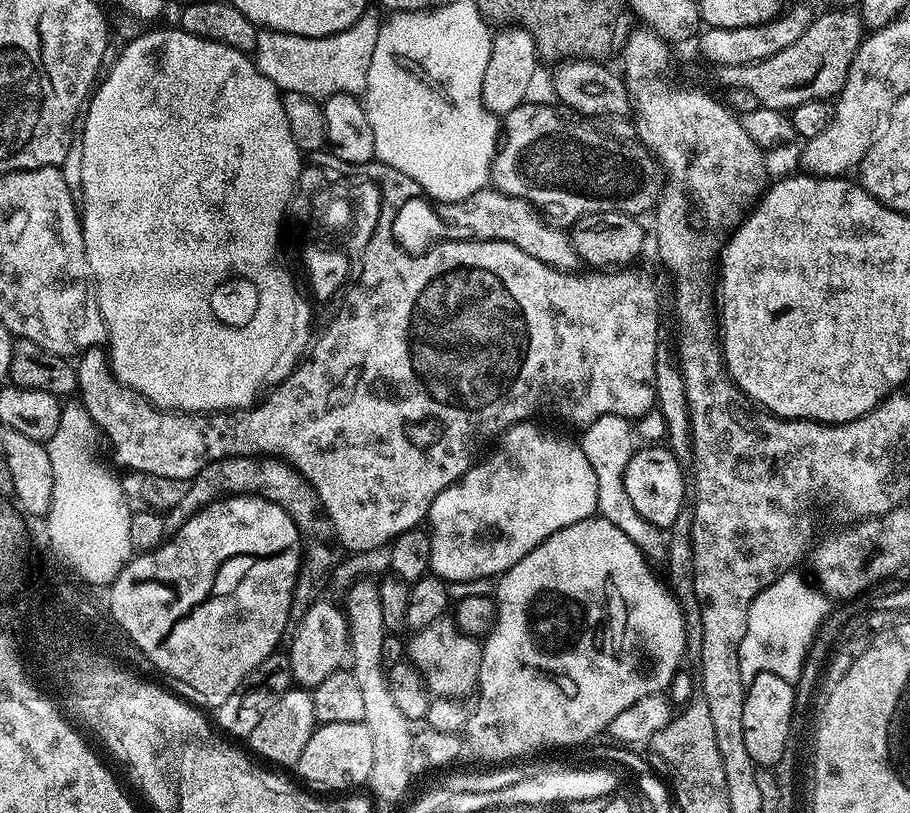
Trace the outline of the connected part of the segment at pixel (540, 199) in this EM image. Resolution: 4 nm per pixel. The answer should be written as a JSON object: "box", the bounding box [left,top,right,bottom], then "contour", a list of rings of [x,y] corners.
{"box":[490,102,662,226],"contour":[[[525,102],[520,104],[514,110],[510,110],[508,115],[502,120],[502,139],[499,141],[495,156],[490,160],[490,184],[491,187],[505,192],[511,196],[517,196],[523,200],[529,200],[533,206],[542,210],[543,215],[551,223],[557,226],[571,226],[581,216],[594,215],[596,212],[624,212],[626,215],[640,218],[643,212],[651,213],[656,207],[656,201],[660,199],[660,190],[662,187],[662,173],[655,156],[639,142],[621,142],[602,134],[595,126],[588,128],[584,124],[567,124],[558,113],[552,108],[547,108],[544,104],[532,104]]]}

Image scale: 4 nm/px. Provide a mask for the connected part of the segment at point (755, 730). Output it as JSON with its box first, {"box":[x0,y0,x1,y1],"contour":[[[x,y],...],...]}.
{"box":[742,672,796,769],"contour":[[[763,672],[747,681],[742,706],[742,735],[746,738],[746,751],[761,769],[776,766],[789,751],[788,735],[792,732],[792,716],[796,706],[793,681],[778,678],[778,674]]]}

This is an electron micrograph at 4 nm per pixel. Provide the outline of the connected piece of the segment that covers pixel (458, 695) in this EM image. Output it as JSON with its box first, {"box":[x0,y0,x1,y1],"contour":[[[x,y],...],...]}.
{"box":[406,618,482,700],"contour":[[[445,618],[430,622],[421,632],[415,633],[406,644],[406,656],[411,665],[420,672],[428,692],[433,697],[445,696],[460,700],[477,691],[480,682],[482,644],[477,637],[460,632],[455,619]]]}

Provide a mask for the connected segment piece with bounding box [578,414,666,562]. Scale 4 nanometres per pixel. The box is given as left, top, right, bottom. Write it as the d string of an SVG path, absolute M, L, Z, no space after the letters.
M606 414L595 420L593 424L587 425L583 432L584 437L579 437L578 443L586 454L586 459L590 461L594 478L598 478L597 513L604 519L614 522L614 526L618 526L618 530L622 530L622 534L626 534L626 538L630 538L630 542L634 542L634 546L638 546L638 550L649 561L663 561L666 556L665 533L658 526L646 522L646 518L642 518L638 510L634 510L634 502L630 502L630 494L626 494L624 475L634 451L633 425L624 416Z

